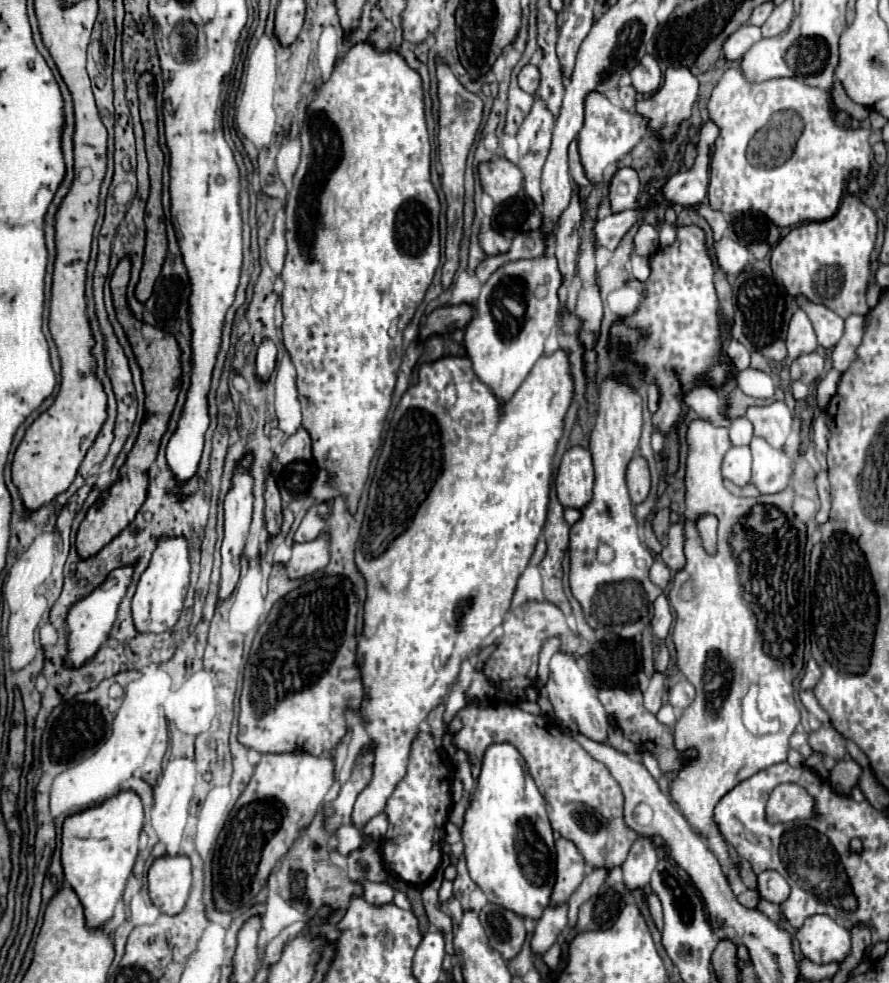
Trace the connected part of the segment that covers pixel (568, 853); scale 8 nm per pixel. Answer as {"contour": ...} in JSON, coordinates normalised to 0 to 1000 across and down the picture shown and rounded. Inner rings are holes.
{"contour":[[[639,854],[625,856],[625,898],[623,910],[619,913],[619,923],[632,921],[650,904],[659,892],[659,878],[648,860]]]}

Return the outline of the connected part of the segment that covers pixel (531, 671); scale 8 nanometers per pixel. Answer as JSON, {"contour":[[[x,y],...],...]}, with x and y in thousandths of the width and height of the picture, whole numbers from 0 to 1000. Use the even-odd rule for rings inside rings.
{"contour":[[[594,611],[576,622],[569,624],[569,630],[565,634],[565,644],[562,648],[556,652],[560,656],[560,660],[551,666],[551,670],[544,677],[544,687],[558,697],[558,699],[598,699],[603,693],[603,683],[605,683],[605,668],[607,668],[607,660],[610,654],[619,648],[630,648],[630,660],[632,664],[646,666],[648,670],[652,670],[652,646],[648,646],[639,636],[637,636],[637,628],[634,624],[623,617],[621,613],[614,611]]]}

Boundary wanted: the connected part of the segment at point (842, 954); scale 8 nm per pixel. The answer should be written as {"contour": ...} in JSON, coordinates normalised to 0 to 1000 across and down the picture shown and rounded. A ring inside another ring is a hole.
{"contour":[[[916,931],[895,947],[902,972],[916,980],[947,980],[956,969],[956,949],[931,931]]]}

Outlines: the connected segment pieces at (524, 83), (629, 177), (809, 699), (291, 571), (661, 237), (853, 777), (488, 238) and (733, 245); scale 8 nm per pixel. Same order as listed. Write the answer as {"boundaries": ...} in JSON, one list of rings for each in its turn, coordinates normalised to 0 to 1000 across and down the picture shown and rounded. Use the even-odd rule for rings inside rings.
{"boundaries":[[[[592,66],[585,76],[583,76],[583,86],[592,93],[592,95],[603,95],[605,86],[607,86],[607,72],[601,66]]],[[[697,170],[686,184],[686,211],[688,217],[697,217],[704,213],[715,213],[720,200],[720,182],[715,172]]],[[[900,703],[900,711],[902,711],[902,717],[904,717],[920,733],[925,733],[925,736],[931,736],[931,733],[934,733],[934,731],[931,731],[931,725],[920,717],[920,713],[918,713],[918,709],[916,709],[913,703]]],[[[360,544],[346,552],[333,552],[328,556],[328,567],[322,573],[324,589],[340,589],[353,585],[358,579],[364,579],[371,571],[369,563],[369,546]]],[[[760,227],[757,228],[747,228],[746,232],[740,235],[740,250],[744,249],[755,249],[760,244],[760,234],[763,229]]],[[[952,772],[952,774],[943,774],[934,782],[931,797],[940,807],[956,809],[958,801],[965,797],[965,790],[967,790],[967,778],[963,774],[958,774],[958,772]]],[[[551,233],[547,237],[540,237],[540,247],[542,247],[542,253],[544,253],[547,259],[562,259],[562,257],[569,257],[574,253],[574,245],[567,243],[556,233]]],[[[814,241],[814,243],[803,247],[803,259],[805,259],[808,272],[817,280],[830,280],[839,272],[844,257],[832,247]]]]}

